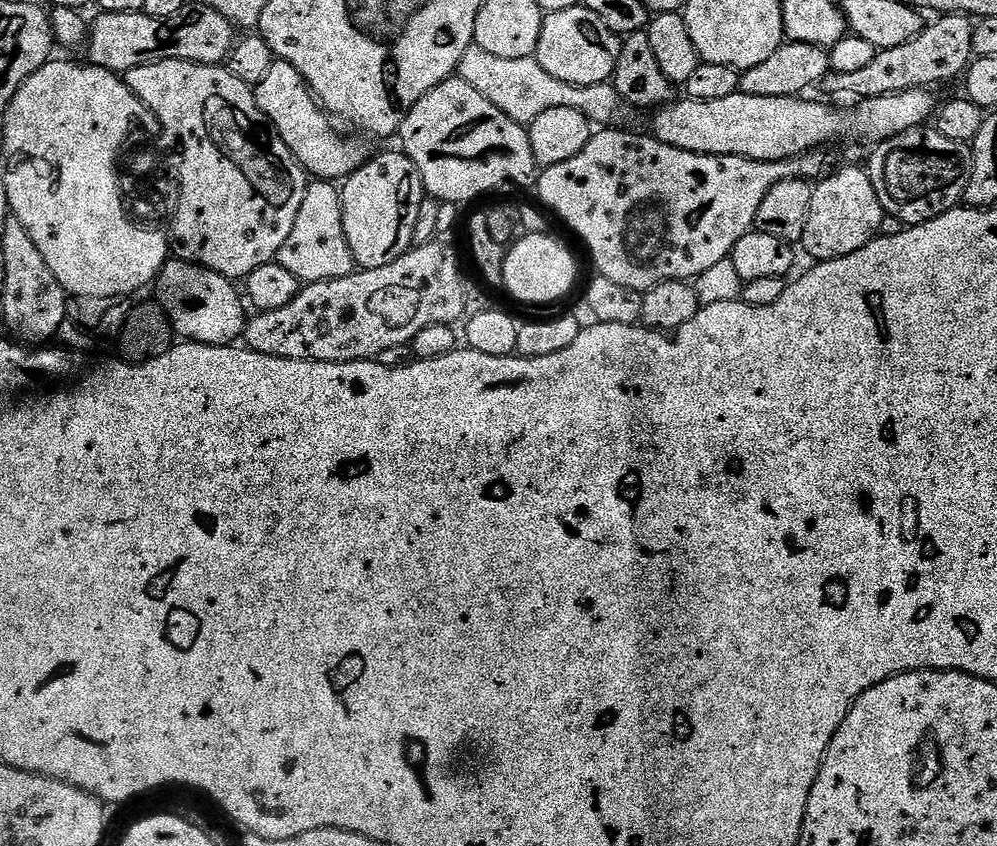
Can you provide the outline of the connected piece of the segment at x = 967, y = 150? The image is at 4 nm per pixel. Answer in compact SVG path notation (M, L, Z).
M921 126L911 128L901 136L879 141L873 148L876 149L866 163L866 171L870 182L874 182L874 194L878 194L878 202L882 202L885 213L902 218L905 226L925 224L927 220L946 214L963 201L972 173L972 150L968 144L946 138L946 134L939 132L935 126Z

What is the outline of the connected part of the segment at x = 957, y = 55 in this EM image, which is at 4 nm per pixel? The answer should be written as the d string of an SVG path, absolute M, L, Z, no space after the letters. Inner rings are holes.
M944 14L936 21L929 23L906 46L893 46L890 50L879 50L874 62L870 62L862 70L850 73L832 72L824 77L822 88L832 96L840 96L849 92L855 98L871 98L874 96L892 96L896 92L905 92L915 88L935 89L935 84L948 84L965 75L968 65L974 59L974 30L976 24L973 17L959 14Z

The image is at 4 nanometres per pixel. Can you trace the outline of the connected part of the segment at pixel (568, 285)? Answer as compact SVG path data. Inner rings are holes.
M523 236L506 258L503 287L524 304L552 304L560 300L576 284L576 260L564 244L552 236Z

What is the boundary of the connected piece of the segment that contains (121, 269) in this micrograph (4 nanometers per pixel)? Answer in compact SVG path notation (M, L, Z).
M53 58L47 64L43 64L20 87L18 94L14 94L7 112L3 113L4 160L2 160L2 166L6 170L6 198L9 213L18 222L22 222L22 226L26 226L26 234L30 234L30 242L38 246L38 254L42 254L46 266L52 271L54 278L58 278L58 282L64 287L69 297L132 298L135 292L142 291L151 280L153 283L159 277L164 265L170 259L170 240L165 233L164 237L162 233L152 229L155 227L138 226L137 221L126 218L124 212L120 212L120 200L116 200L116 180L112 180L112 152L116 152L116 144L120 144L120 136L128 132L128 124L132 124L132 120L140 120L144 128L156 128L156 124L152 124L154 117L156 115L128 89L127 84L117 73L107 72L105 68L98 68L87 62L71 64L70 61L59 60L59 58Z

